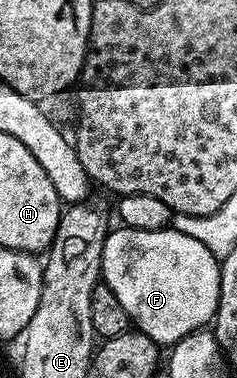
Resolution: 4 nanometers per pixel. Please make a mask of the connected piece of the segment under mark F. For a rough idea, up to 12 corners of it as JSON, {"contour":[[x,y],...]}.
{"contour":[[169,226],[106,235],[101,281],[159,346],[205,329],[221,263]]}

